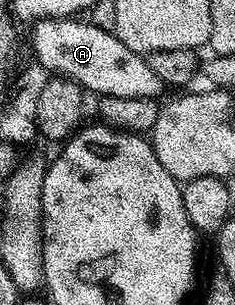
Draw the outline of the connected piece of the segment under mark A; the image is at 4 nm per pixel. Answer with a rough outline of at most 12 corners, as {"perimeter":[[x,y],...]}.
{"perimeter":[[88,21],[32,24],[36,64],[98,96],[160,98],[144,56]]}

